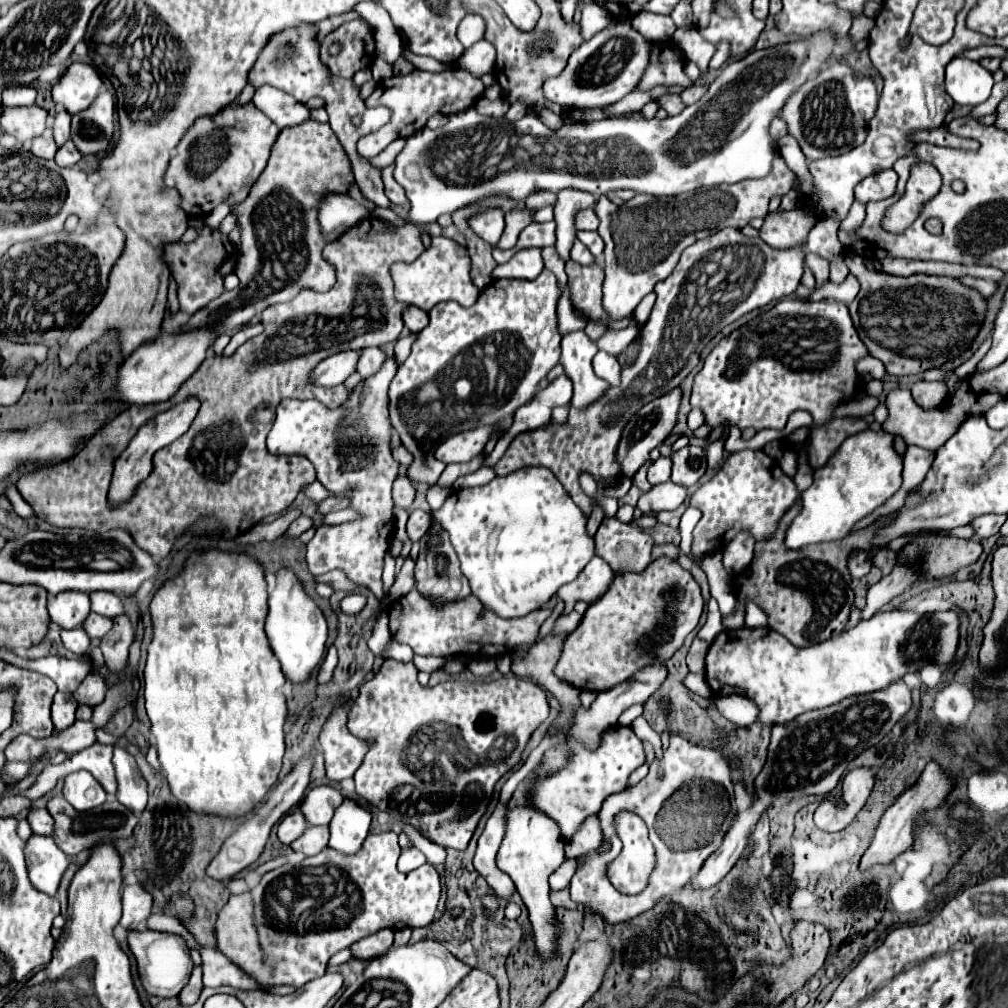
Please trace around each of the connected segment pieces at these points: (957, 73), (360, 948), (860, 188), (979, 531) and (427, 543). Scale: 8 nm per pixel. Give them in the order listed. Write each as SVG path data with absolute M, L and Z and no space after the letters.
M955 57L947 65L945 91L957 105L975 107L987 101L991 95L991 85L993 85L991 73L977 61Z
M383 929L383 931L377 931L375 935L361 939L359 943L353 943L349 947L353 959L363 961L363 963L371 963L371 959L383 957L393 945L393 933L395 931L391 931L391 929Z
M883 169L879 173L865 177L855 187L855 199L859 199L861 203L887 199L895 193L895 185L897 185L897 173L893 169Z
M981 515L979 519L971 521L969 525L973 527L975 539L985 539L985 537L991 537L991 535L999 533L1005 519L1007 519L1005 515Z
M431 519L431 527L427 529L427 535L423 535L421 543L421 555L415 565L415 579L417 579L417 589L425 595L431 595L439 605L445 601L453 599L463 599L471 593L467 579L463 579L463 573L459 571L459 559L455 555L455 549L451 547L447 531L439 527L435 519Z

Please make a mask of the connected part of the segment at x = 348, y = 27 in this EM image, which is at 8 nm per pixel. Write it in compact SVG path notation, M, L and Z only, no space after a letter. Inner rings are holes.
M347 21L321 43L321 59L327 67L339 75L351 79L361 67L369 67L375 61L375 39L373 31L363 21ZM331 43L341 43L337 55L329 53Z

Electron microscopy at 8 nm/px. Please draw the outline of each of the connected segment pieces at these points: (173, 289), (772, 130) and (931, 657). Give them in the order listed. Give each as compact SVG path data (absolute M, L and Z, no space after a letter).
M172 276L169 278L169 287L168 287L168 301L167 306L173 313L179 311L179 303L177 299L177 285Z
M779 118L773 119L769 127L769 133L774 139L779 140L788 134L786 123Z
M911 611L875 613L871 619L859 621L849 631L841 631L839 635L811 647L795 647L787 637L779 635L777 631L771 631L771 627L723 629L713 639L707 651L705 679L713 691L713 697L725 697L733 693L743 695L757 705L759 723L781 725L793 721L801 713L835 705L847 697L879 691L889 683L893 683L897 677L919 671L925 663L935 663L941 667L949 665L955 659L957 651L959 641L957 629L959 621L955 611L943 611L935 615L917 615Z

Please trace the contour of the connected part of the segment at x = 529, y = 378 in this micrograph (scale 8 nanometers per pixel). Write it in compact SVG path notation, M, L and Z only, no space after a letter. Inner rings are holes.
M543 269L543 273L533 281L495 279L489 287L481 291L477 303L471 307L461 307L455 301L443 301L429 311L429 325L419 333L417 341L413 343L411 355L399 367L389 389L391 423L401 435L403 445L415 457L415 461L407 469L409 479L423 483L431 481L427 479L427 473L431 473L431 459L437 445L463 431L463 427L465 431L491 427L497 421L511 417L521 405L529 403L535 397L539 381L553 365L559 363L561 355L561 335L557 331L557 301L557 279L549 269ZM429 387L435 387L437 393L425 391ZM445 397L449 397L449 413L441 409Z

